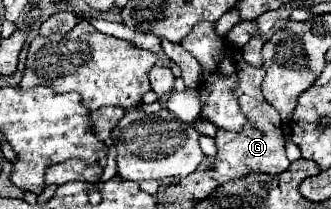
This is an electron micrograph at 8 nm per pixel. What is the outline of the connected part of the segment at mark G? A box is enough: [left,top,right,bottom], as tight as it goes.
[212,61,290,184]

